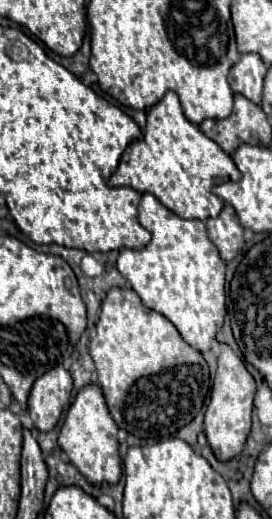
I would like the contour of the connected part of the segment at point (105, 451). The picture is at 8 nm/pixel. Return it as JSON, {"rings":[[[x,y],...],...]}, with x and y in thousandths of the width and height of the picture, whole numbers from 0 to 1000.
{"rings":[[[316,742],[287,753],[287,761],[272,765],[235,819],[221,827],[221,842],[213,842],[213,857],[250,873],[257,888],[279,896],[279,904],[338,931],[338,934],[368,934],[368,931],[434,931],[441,915],[449,915],[449,888],[441,888],[441,873],[434,873],[434,819],[419,815],[397,784],[390,784],[390,769],[375,761],[375,750],[360,742]]]}

